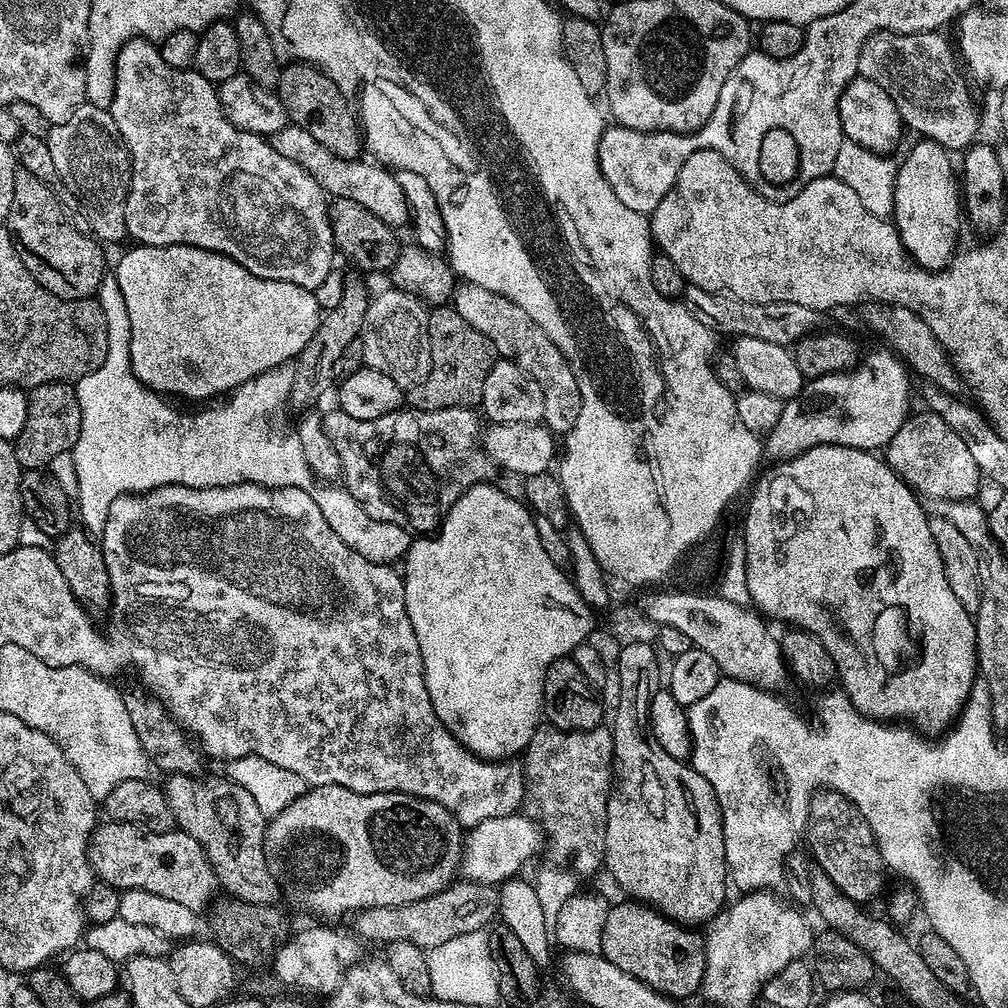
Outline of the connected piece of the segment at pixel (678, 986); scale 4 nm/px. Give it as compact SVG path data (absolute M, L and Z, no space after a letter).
M631 898L623 902L625 904L613 903L609 907L606 926L602 926L599 955L671 999L684 1002L687 996L692 996L695 992L697 995L704 983L706 966L703 935L663 916L649 904L641 904Z

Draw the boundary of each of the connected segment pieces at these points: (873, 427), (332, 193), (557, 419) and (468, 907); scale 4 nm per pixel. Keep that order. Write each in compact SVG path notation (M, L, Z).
M880 346L877 352L863 357L859 366L847 372L832 372L828 376L820 376L816 380L808 380L804 389L793 400L784 401L782 418L778 418L778 426L763 437L762 452L769 461L789 460L814 446L833 444L834 446L850 446L858 450L887 449L890 438L898 434L902 422L908 419L908 376L909 369L895 352Z
M291 122L275 132L270 139L278 154L290 158L290 162L298 162L298 166L302 166L302 170L306 170L306 174L310 174L310 178L314 178L314 182L318 182L318 186L322 186L329 197L350 198L350 202L366 206L370 214L382 218L382 222L386 222L394 230L400 230L403 224L405 227L409 223L406 194L402 194L402 188L398 186L395 175L385 165L368 158L338 158L331 150L326 150L322 142L317 142L311 136L310 130L302 130Z
M467 282L457 283L450 304L458 310L458 314L462 314L462 318L466 318L466 322L470 322L470 326L474 326L474 330L479 330L480 333L486 334L486 338L490 338L490 342L503 359L514 361L519 368L526 370L526 374L530 374L530 378L534 378L534 382L538 382L538 386L542 386L544 427L554 434L567 434L574 422L578 422L578 410L582 410L578 382L562 350L554 346L554 342L546 338L546 334L542 334L534 318L530 318L530 314L526 314L522 306L510 302L510 298Z
M460 878L449 884L446 890L418 902L402 906L363 908L355 913L354 932L361 941L373 940L380 946L404 941L414 942L414 946L427 950L440 946L442 942L450 942L450 938L458 938L458 934L485 931L493 923L491 920L497 919L499 910L500 893L493 885Z

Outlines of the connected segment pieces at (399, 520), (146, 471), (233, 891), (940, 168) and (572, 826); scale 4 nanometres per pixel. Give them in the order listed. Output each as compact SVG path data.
M401 407L399 412L382 414L382 418L359 420L350 414L333 410L324 412L324 429L338 450L344 467L343 483L355 498L378 522L394 522L413 534L431 534L439 529L445 514L475 484L486 484L498 472L496 463L488 457L482 443L481 417L471 408L447 408L446 410L418 411L417 408Z
M104 275L100 283L98 299L102 306L102 314L106 318L106 330L108 331L106 334L106 362L102 362L102 366L98 366L98 370L94 370L82 377L81 380L75 381L74 387L80 413L82 414L82 426L80 427L78 442L72 447L71 451L74 467L77 470L78 490L74 500L78 505L78 520L89 533L103 533L106 514L110 510L110 502L114 502L119 496L134 496L142 492L149 492L155 488L161 488L164 484L177 484L186 488L221 488L222 486L234 486L235 484L257 484L263 488L304 488L307 490L313 487L311 484L314 484L314 477L310 466L306 466L302 446L298 442L296 435L290 431L290 428L283 424L284 407L286 409L289 407L292 387L294 386L294 374L296 373L295 367L291 363L279 364L276 368L271 368L254 378L250 378L250 382L242 382L242 386L235 389L225 399L229 400L225 404L218 405L217 408L208 408L205 412L194 413L193 416L183 416L182 413L175 412L170 405L164 404L168 402L166 402L163 395L150 391L144 384L139 384L132 377L132 367L130 366L130 318L126 318L126 302L122 302L122 292L118 290L115 275Z
M223 775L220 776L208 776L205 780L196 776L168 776L165 779L162 791L176 819L175 827L190 834L190 838L194 838L202 846L206 858L212 863L219 887L223 891L225 888L229 897L255 904L276 904L282 893L275 874L268 868L268 859L264 853L266 818L262 810L258 810L258 802L254 802L254 797L246 789Z
M923 138L899 161L894 182L894 210L891 219L896 225L902 246L922 268L944 268L958 251L960 220L962 224L962 192L952 181L952 160L949 149Z
M541 726L530 738L522 753L524 769L524 804L527 815L540 825L546 837L546 856L553 865L571 868L581 877L601 871L606 850L606 810L608 793L614 779L614 742L608 726L591 728L585 732L563 732L560 728Z

